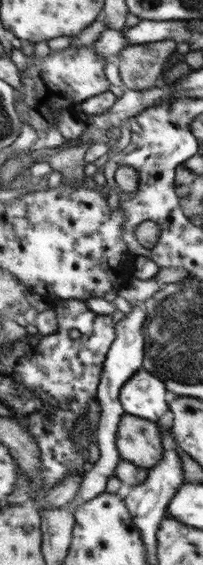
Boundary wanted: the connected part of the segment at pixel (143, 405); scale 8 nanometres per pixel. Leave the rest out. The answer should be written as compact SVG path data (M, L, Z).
M141 368L129 377L118 392L118 401L124 414L157 422L168 415L165 403L165 382Z

